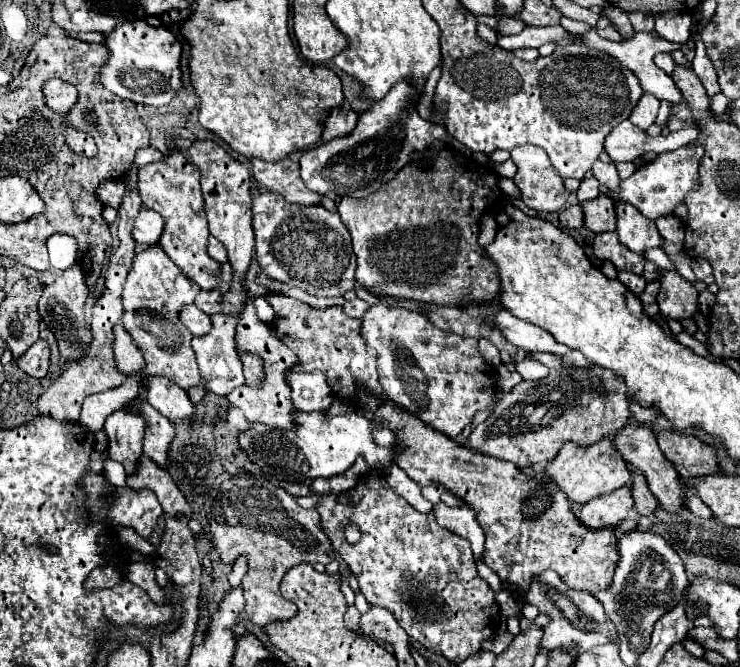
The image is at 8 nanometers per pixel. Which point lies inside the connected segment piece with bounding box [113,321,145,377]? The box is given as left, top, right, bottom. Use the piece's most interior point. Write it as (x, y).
(128, 355)

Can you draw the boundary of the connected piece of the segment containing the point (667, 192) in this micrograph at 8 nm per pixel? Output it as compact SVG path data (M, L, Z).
M699 143L683 145L675 151L661 153L653 161L643 163L629 179L621 183L621 187L615 191L617 201L627 201L635 205L643 215L649 219L659 219L675 213L675 207L679 203L685 203L685 195L691 191L697 191L699 187L699 159L703 159L705 149Z

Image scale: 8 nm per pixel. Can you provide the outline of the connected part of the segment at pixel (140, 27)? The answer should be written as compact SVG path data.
M133 21L119 25L109 33L105 45L111 51L109 61L103 65L101 83L115 95L129 99L133 103L143 103L151 107L169 105L171 99L183 89L181 77L181 49L183 43L171 29L151 27L147 21Z

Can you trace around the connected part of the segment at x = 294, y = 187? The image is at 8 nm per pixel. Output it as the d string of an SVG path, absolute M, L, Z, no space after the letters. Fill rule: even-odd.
M289 157L277 163L251 159L251 165L255 181L273 193L279 193L287 203L323 205L323 195L309 191L305 183L301 183L299 165L293 163Z

